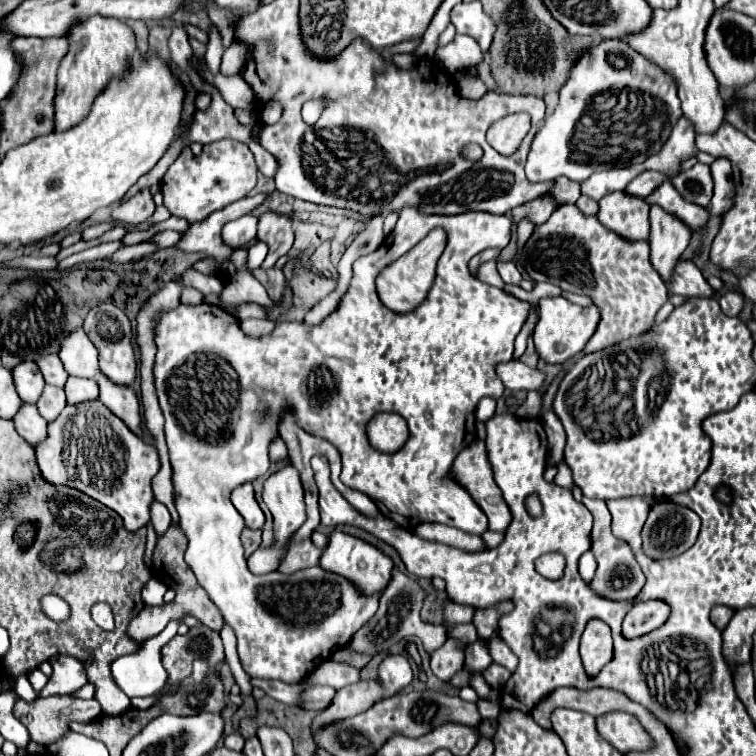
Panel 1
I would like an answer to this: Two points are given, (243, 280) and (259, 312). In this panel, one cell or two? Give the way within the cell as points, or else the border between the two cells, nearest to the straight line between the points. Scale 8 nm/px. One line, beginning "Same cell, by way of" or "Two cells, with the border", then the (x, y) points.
Two cells, with the border (236, 315), (235, 308), (239, 306), (239, 304), (254, 302), (255, 304), (259, 304), (259, 306), (264, 307)

